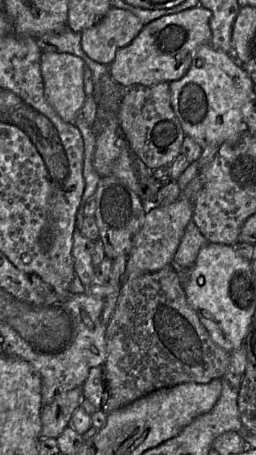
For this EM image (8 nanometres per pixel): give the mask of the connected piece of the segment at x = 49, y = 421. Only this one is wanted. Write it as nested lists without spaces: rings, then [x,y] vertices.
[[[81,386],[57,394],[50,404],[45,405],[41,414],[42,438],[57,439],[70,426],[72,416],[83,399]]]

